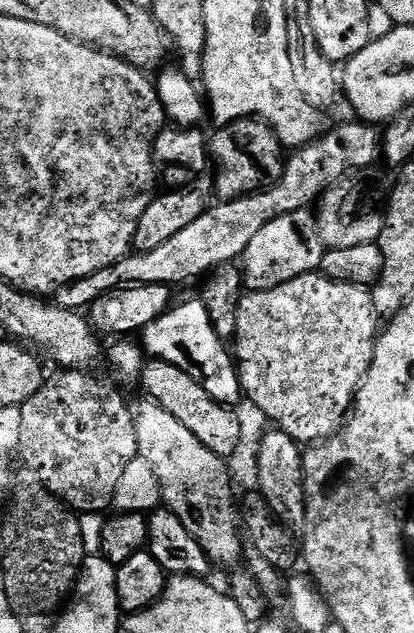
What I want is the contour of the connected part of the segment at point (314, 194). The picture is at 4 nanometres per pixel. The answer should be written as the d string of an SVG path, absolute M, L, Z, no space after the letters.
M351 121L344 123L341 127L325 130L324 134L313 143L308 143L295 152L293 159L289 158L284 165L284 176L276 183L264 188L263 191L256 192L255 195L244 195L241 199L230 199L217 202L209 207L198 221L190 221L186 229L181 229L179 233L174 233L170 241L163 245L158 245L158 249L142 251L139 253L129 253L123 259L118 260L114 265L106 269L98 269L90 277L82 277L73 283L67 283L55 292L54 302L58 307L65 307L71 311L83 312L91 308L93 303L97 303L104 295L111 295L113 291L119 291L126 287L145 287L146 285L162 285L168 287L172 283L188 283L191 279L199 280L207 276L214 268L222 266L224 263L236 263L243 256L244 250L250 245L250 241L270 221L274 221L283 215L289 215L295 211L303 211L311 208L319 200L324 192L339 183L349 173L360 173L363 167L372 167L376 163L376 158L382 155L382 135L375 126L363 121Z

